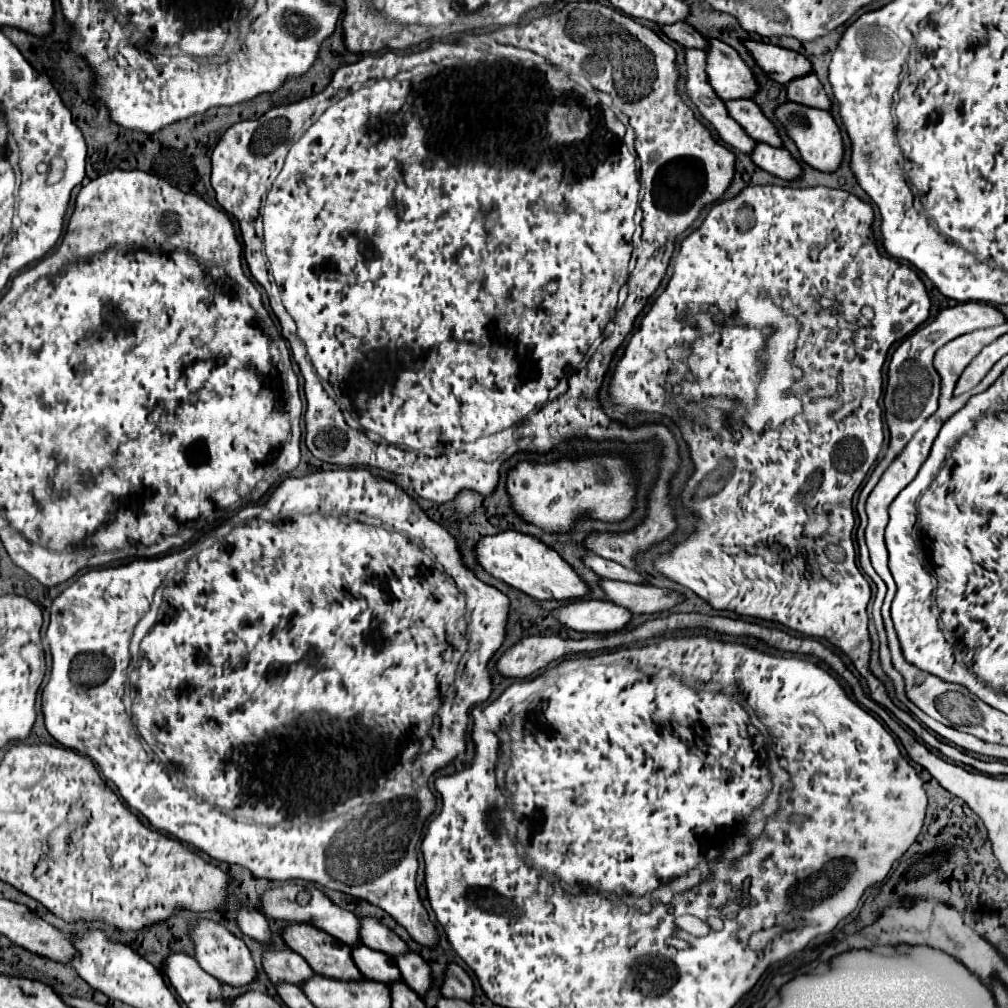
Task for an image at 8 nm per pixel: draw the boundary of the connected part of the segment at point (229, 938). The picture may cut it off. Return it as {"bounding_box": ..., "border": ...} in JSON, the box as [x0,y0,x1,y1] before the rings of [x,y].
{"bounding_box":[191,919,259,987],"border":[[[199,919],[191,927],[191,939],[195,941],[195,959],[201,965],[201,969],[205,969],[209,975],[213,975],[221,983],[231,987],[245,987],[257,979],[259,973],[247,945],[241,939],[237,939],[233,933],[229,933],[223,925],[207,919]]]}

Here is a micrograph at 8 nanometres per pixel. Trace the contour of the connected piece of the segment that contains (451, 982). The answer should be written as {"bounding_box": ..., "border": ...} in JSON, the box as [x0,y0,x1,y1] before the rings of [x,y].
{"bounding_box":[441,963,475,1001],"border":[[[451,963],[447,967],[447,973],[445,973],[445,983],[443,983],[443,989],[441,989],[443,997],[447,999],[463,999],[463,1001],[473,1001],[473,995],[475,995],[475,987],[473,987],[473,981],[471,977],[455,963]]]}

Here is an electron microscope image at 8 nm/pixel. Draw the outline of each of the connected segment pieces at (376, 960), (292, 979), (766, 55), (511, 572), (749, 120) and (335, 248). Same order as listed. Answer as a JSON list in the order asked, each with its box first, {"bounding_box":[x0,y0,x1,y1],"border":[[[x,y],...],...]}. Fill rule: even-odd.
[{"bounding_box":[353,945,403,985],"border":[[[359,945],[359,947],[353,947],[353,959],[355,959],[359,971],[365,977],[369,977],[371,981],[385,983],[385,985],[393,985],[397,979],[403,981],[399,969],[395,967],[395,959],[385,953]]]},{"bounding_box":[263,949,313,987],"border":[[[267,949],[263,957],[263,967],[269,979],[273,981],[273,985],[291,983],[301,987],[307,979],[313,977],[313,969],[307,965],[307,961],[303,961],[301,955],[289,949],[283,949],[283,951]]]},{"bounding_box":[747,41,813,85],"border":[[[747,41],[747,49],[755,57],[757,65],[781,85],[787,85],[789,81],[805,77],[813,71],[811,61],[801,53],[793,53],[777,45],[753,43],[753,41]]]},{"bounding_box":[477,531,589,601],"border":[[[505,531],[493,537],[483,537],[477,547],[477,557],[479,563],[485,567],[487,573],[491,573],[493,577],[505,581],[507,585],[531,595],[533,599],[539,601],[569,601],[569,599],[581,599],[585,595],[589,595],[589,587],[587,583],[577,575],[577,571],[563,561],[557,551],[549,549],[547,545],[543,545],[539,539],[517,533],[517,531]]]},{"bounding_box":[725,99,783,147],"border":[[[737,99],[725,103],[729,115],[741,123],[741,127],[759,143],[767,143],[771,147],[783,147],[783,141],[775,129],[775,125],[761,113],[759,105],[753,99]]]},{"bounding_box":[211,1,735,569],"border":[[[585,1],[585,3],[569,3],[569,5],[565,5],[565,7],[563,7],[563,9],[561,9],[561,11],[557,11],[557,13],[551,13],[551,15],[545,15],[545,17],[541,17],[541,19],[535,19],[535,21],[531,21],[531,23],[527,23],[527,25],[507,25],[507,27],[500,27],[500,28],[498,28],[498,29],[496,29],[496,30],[494,30],[494,31],[491,31],[491,32],[488,32],[488,33],[482,33],[482,34],[478,34],[478,33],[466,33],[466,35],[464,35],[464,36],[463,36],[463,37],[462,37],[462,38],[461,38],[461,39],[460,39],[460,40],[458,40],[458,41],[455,41],[455,42],[442,42],[442,41],[433,41],[433,43],[431,43],[431,45],[430,45],[430,46],[429,46],[429,47],[428,47],[428,48],[426,48],[426,49],[424,49],[424,50],[420,50],[420,51],[416,51],[416,52],[414,52],[414,53],[409,53],[409,54],[398,54],[398,53],[395,53],[395,52],[393,52],[393,51],[386,51],[386,52],[384,52],[384,53],[383,53],[383,54],[381,54],[381,55],[376,55],[376,56],[372,56],[372,55],[368,55],[368,56],[364,56],[364,57],[363,57],[363,58],[362,58],[362,59],[360,59],[360,60],[359,60],[359,61],[360,61],[360,62],[357,62],[357,63],[354,63],[354,64],[347,64],[347,65],[343,65],[343,66],[341,66],[341,67],[340,67],[340,68],[339,68],[339,69],[338,69],[338,70],[337,70],[337,71],[336,71],[336,72],[335,72],[335,73],[334,73],[334,75],[333,75],[333,77],[332,77],[332,80],[331,80],[331,82],[330,82],[330,84],[329,84],[329,85],[328,85],[328,86],[327,86],[327,87],[326,87],[326,88],[325,88],[325,89],[324,89],[324,90],[323,90],[323,91],[321,91],[321,92],[320,92],[320,93],[317,93],[317,94],[315,94],[315,95],[312,95],[312,96],[313,96],[313,97],[312,97],[312,96],[309,96],[309,97],[307,97],[307,99],[301,99],[301,101],[295,101],[295,103],[289,103],[289,105],[279,105],[279,107],[273,107],[273,109],[269,109],[269,111],[267,111],[267,113],[265,113],[265,115],[263,115],[263,117],[259,117],[259,119],[257,119],[257,121],[241,121],[241,123],[235,123],[235,125],[233,125],[233,127],[229,127],[229,129],[227,129],[227,131],[225,131],[225,135],[223,135],[223,137],[221,137],[221,141],[219,141],[219,143],[217,143],[217,147],[215,147],[215,149],[213,149],[213,155],[211,155],[211,163],[213,163],[213,171],[211,171],[211,185],[213,185],[213,189],[215,189],[215,197],[217,197],[217,203],[219,203],[219,205],[221,205],[221,207],[223,207],[223,209],[225,209],[225,211],[227,211],[227,213],[229,213],[229,215],[233,215],[233,217],[235,217],[235,219],[237,219],[237,221],[239,221],[239,227],[241,227],[241,237],[243,237],[243,245],[245,245],[245,261],[247,261],[247,265],[249,265],[249,271],[251,271],[251,275],[253,275],[253,277],[255,277],[255,281],[257,281],[257,283],[261,283],[261,287],[263,287],[263,289],[265,289],[265,293],[267,293],[267,297],[269,297],[269,305],[271,305],[271,309],[273,309],[273,313],[275,313],[275,315],[277,315],[277,319],[279,319],[279,323],[281,323],[281,335],[283,335],[283,337],[285,337],[285,339],[287,339],[287,341],[289,341],[289,347],[291,347],[291,353],[293,353],[293,359],[295,359],[295,361],[297,361],[297,365],[299,365],[299,369],[301,369],[301,375],[303,375],[303,377],[305,377],[305,397],[307,397],[307,411],[305,411],[305,429],[307,429],[307,433],[305,433],[305,445],[307,445],[307,449],[309,449],[309,451],[311,451],[311,453],[313,453],[313,455],[315,455],[315,457],[317,457],[317,459],[321,459],[321,461],[325,461],[325,463],[333,463],[333,465],[355,465],[355,463],[359,463],[359,465],[369,465],[369,467],[377,467],[377,469],[385,469],[385,471],[391,471],[391,473],[395,473],[395,475],[407,475],[407,477],[409,477],[409,479],[411,479],[411,483],[413,483],[413,487],[415,487],[415,491],[417,491],[417,493],[419,493],[419,495],[421,495],[421,497],[423,497],[423,499],[429,499],[429,501],[435,501],[435,503],[445,503],[445,501],[451,501],[451,499],[453,499],[453,497],[455,497],[455,495],[457,495],[457,493],[459,493],[459,491],[463,491],[463,489],[473,489],[473,491],[477,491],[477,493],[481,493],[481,495],[489,495],[489,493],[493,493],[493,491],[495,491],[495,487],[497,487],[497,481],[499,481],[499,467],[501,467],[501,463],[503,463],[503,461],[505,461],[505,459],[507,459],[507,457],[511,457],[511,455],[513,455],[513,453],[515,453],[515,450],[518,450],[518,449],[522,449],[522,450],[524,450],[524,451],[532,451],[532,452],[534,452],[534,453],[539,453],[539,454],[544,454],[544,453],[547,453],[547,452],[549,452],[549,449],[553,449],[553,447],[555,447],[555,445],[557,445],[557,443],[559,443],[559,441],[561,441],[561,439],[567,439],[567,437],[591,437],[591,439],[597,439],[597,441],[605,441],[605,439],[623,439],[623,441],[627,441],[627,443],[637,443],[637,441],[641,441],[641,439],[651,439],[651,437],[657,437],[657,439],[659,439],[659,441],[661,441],[661,443],[663,443],[663,451],[665,451],[665,457],[663,457],[663,461],[661,461],[661,473],[659,473],[659,481],[657,481],[657,485],[655,485],[655,491],[653,491],[653,495],[651,495],[651,501],[649,501],[649,515],[647,515],[647,521],[643,521],[643,525],[641,525],[641,527],[637,527],[637,529],[635,529],[635,531],[627,531],[627,533],[601,533],[601,535],[589,535],[589,537],[587,537],[587,547],[589,547],[589,549],[591,549],[591,551],[593,551],[593,553],[595,553],[595,555],[601,555],[601,557],[603,557],[603,559],[611,559],[611,561],[617,561],[617,563],[621,563],[621,565],[625,565],[625,567],[627,567],[627,569],[637,569],[637,563],[635,563],[635,555],[639,555],[639,553],[643,553],[643,551],[647,551],[647,549],[651,549],[651,547],[653,547],[653,545],[657,545],[657,543],[661,543],[661,541],[665,541],[665,539],[667,539],[667,538],[668,538],[668,537],[671,537],[671,535],[673,535],[673,534],[674,534],[674,533],[675,533],[675,531],[677,531],[677,523],[676,523],[676,522],[675,522],[675,516],[676,516],[676,514],[677,514],[677,508],[676,508],[676,506],[675,506],[675,507],[674,507],[674,505],[673,505],[673,501],[672,501],[672,498],[671,498],[671,497],[670,497],[670,495],[669,495],[669,488],[670,488],[670,484],[669,484],[669,483],[670,483],[670,480],[671,480],[671,479],[672,479],[672,477],[673,477],[673,475],[675,475],[675,472],[676,472],[676,471],[677,471],[677,470],[678,470],[678,468],[679,468],[679,466],[680,466],[680,465],[681,465],[681,457],[679,457],[679,447],[677,447],[677,439],[675,439],[675,435],[673,435],[673,433],[671,433],[671,431],[669,431],[669,427],[665,427],[665,425],[663,425],[663,423],[647,423],[647,425],[639,425],[639,427],[627,427],[627,425],[623,425],[623,423],[619,423],[619,421],[609,421],[609,417],[607,417],[607,415],[603,415],[603,407],[601,407],[601,403],[599,403],[599,389],[601,389],[601,385],[603,385],[603,377],[605,377],[605,373],[607,373],[607,371],[609,371],[609,363],[611,363],[611,359],[613,359],[613,355],[615,355],[615,351],[617,351],[617,349],[619,349],[619,345],[621,345],[621,343],[623,343],[623,341],[625,341],[625,337],[627,337],[627,335],[629,335],[629,333],[631,333],[631,329],[633,329],[633,321],[635,321],[635,319],[637,319],[637,315],[639,315],[639,313],[641,313],[641,311],[643,311],[643,307],[645,307],[645,305],[647,305],[647,299],[649,299],[649,297],[651,297],[651,295],[653,295],[653,293],[655,293],[655,291],[657,291],[657,287],[659,287],[659,283],[661,283],[661,281],[663,281],[663,277],[665,277],[665,273],[667,273],[667,267],[669,267],[669,261],[671,261],[671,255],[673,255],[673,249],[675,249],[675,239],[677,239],[677,237],[679,237],[679,235],[681,235],[681,233],[683,233],[683,231],[685,231],[685,229],[689,229],[689,227],[691,227],[691,225],[693,225],[693,223],[695,223],[695,219],[697,219],[697,217],[699,217],[699,213],[701,213],[701,209],[703,209],[703,207],[705,207],[705,205],[709,205],[709,203],[713,203],[713,201],[717,201],[717,199],[721,199],[721,197],[723,197],[723,193],[725,193],[725,191],[727,191],[727,189],[729,189],[729,185],[731,185],[731,181],[733,181],[733,175],[735,175],[735,153],[733,153],[733,151],[731,151],[731,149],[727,149],[727,147],[723,147],[723,145],[721,145],[721,143],[717,143],[717,141],[715,141],[715,139],[713,139],[713,135],[711,135],[711,131],[709,131],[709,129],[707,129],[707,127],[705,127],[705,125],[703,125],[703,123],[701,123],[701,121],[699,121],[699,119],[697,119],[697,117],[695,117],[695,113],[693,113],[693,109],[691,109],[691,107],[689,107],[689,105],[687,105],[687,103],[685,103],[685,101],[683,101],[683,99],[681,99],[681,97],[679,97],[679,93],[677,93],[677,79],[679,79],[679,71],[677,71],[677,53],[675,53],[675,49],[673,49],[673,47],[671,47],[671,45],[669,45],[669,43],[665,43],[665,41],[663,41],[663,39],[661,39],[661,37],[659,37],[659,35],[657,35],[657,33],[655,33],[655,31],[651,31],[651,29],[647,29],[647,27],[645,27],[645,25],[641,25],[641,23],[637,23],[637,21],[633,21],[633,19],[631,19],[631,17],[627,17],[627,15],[625,15],[625,13],[619,13],[619,11],[617,11],[617,9],[613,9],[613,7],[605,7],[605,5],[601,5],[601,3],[597,3],[597,1]],[[575,75],[585,75],[585,77],[587,77],[587,79],[589,79],[589,81],[591,81],[591,85],[593,85],[593,89],[594,89],[594,90],[598,90],[598,91],[600,91],[600,92],[603,92],[603,93],[609,93],[609,95],[611,95],[611,97],[613,97],[613,105],[615,105],[615,107],[619,107],[619,109],[621,109],[621,111],[623,111],[623,113],[625,113],[625,115],[627,115],[627,117],[629,117],[629,125],[631,125],[631,127],[633,127],[633,131],[635,131],[635,151],[637,151],[637,157],[639,157],[639,161],[641,161],[641,169],[639,169],[639,177],[641,177],[641,185],[643,185],[643,187],[645,187],[645,193],[647,193],[647,195],[643,195],[643,201],[641,201],[641,209],[643,209],[643,237],[641,237],[641,239],[643,239],[643,243],[641,243],[641,255],[639,255],[639,259],[637,259],[637,265],[635,265],[635,269],[633,269],[633,271],[631,271],[631,275],[629,275],[629,271],[627,271],[627,265],[629,265],[629,257],[631,257],[631,249],[633,249],[633,245],[631,245],[631,235],[633,235],[633,231],[635,231],[635,223],[633,223],[633,215],[635,215],[635,209],[637,209],[637,205],[639,205],[639,203],[637,203],[637,195],[639,195],[639,179],[637,179],[637,167],[635,167],[635,157],[633,157],[633,155],[631,155],[631,153],[629,153],[629,149],[627,149],[627,145],[625,145],[625,141],[623,141],[623,137],[625,137],[625,125],[623,125],[623,123],[621,123],[621,121],[619,121],[619,119],[617,119],[617,117],[615,117],[615,113],[613,113],[613,111],[611,111],[611,109],[609,109],[609,107],[607,107],[607,105],[603,105],[603,103],[599,103],[599,99],[595,99],[595,97],[593,97],[593,95],[591,95],[591,93],[589,93],[589,91],[583,91],[583,87],[579,87],[579,85],[577,85],[577,83],[575,83],[575,81],[571,81],[571,79],[569,79],[569,76],[575,76]],[[265,197],[267,197],[267,201],[265,201],[265,207],[263,207],[263,225],[264,225],[264,235],[263,235],[263,239],[262,239],[262,243],[261,243],[261,239],[259,239],[259,237],[257,237],[257,235],[255,235],[255,228],[254,228],[254,225],[253,225],[253,223],[255,223],[255,219],[257,219],[257,218],[258,218],[258,217],[259,217],[259,215],[260,215],[260,207],[261,207],[261,201],[263,201],[263,199],[264,199],[264,198],[265,198]],[[627,275],[629,275],[629,297],[627,297],[627,299],[625,299],[625,303],[623,303],[623,307],[621,307],[621,309],[619,309],[619,311],[617,311],[617,295],[619,295],[619,289],[621,289],[621,285],[623,285],[623,283],[625,283],[625,281],[627,281]],[[603,329],[605,329],[605,331],[608,331],[608,332],[609,332],[609,333],[607,333],[607,334],[609,334],[609,337],[607,337],[607,339],[603,339],[603,340],[595,340],[595,339],[597,339],[597,337],[599,337],[599,335],[601,335],[601,333],[603,333]],[[585,353],[587,353],[587,355],[588,355],[588,360],[590,360],[590,359],[591,359],[591,361],[589,361],[589,363],[587,363],[587,367],[585,367],[585,369],[581,369],[581,371],[579,371],[579,373],[573,373],[573,375],[571,375],[571,377],[569,377],[569,389],[567,389],[567,391],[565,391],[565,393],[563,393],[563,395],[559,395],[559,397],[557,397],[557,399],[553,399],[553,401],[547,401],[547,397],[549,397],[549,391],[551,391],[551,389],[553,389],[553,387],[555,387],[555,385],[557,385],[557,383],[559,383],[559,381],[561,381],[561,379],[563,379],[563,377],[565,377],[565,373],[567,373],[567,371],[571,371],[571,369],[575,369],[575,367],[577,367],[577,365],[579,365],[579,363],[581,363],[581,361],[583,361],[583,357],[585,357]],[[317,376],[319,376],[319,377],[321,377],[321,379],[325,379],[325,381],[329,381],[329,383],[331,383],[331,385],[333,385],[333,387],[335,387],[335,389],[337,389],[337,395],[339,395],[339,397],[347,397],[347,399],[349,399],[349,403],[351,403],[351,407],[353,407],[353,409],[355,409],[355,413],[357,413],[357,415],[359,415],[359,423],[361,423],[361,427],[363,427],[363,429],[369,429],[369,431],[375,431],[375,433],[379,433],[379,435],[381,435],[381,437],[383,437],[383,439],[385,439],[385,441],[387,441],[387,443],[385,443],[385,441],[381,441],[381,443],[375,443],[375,441],[371,441],[371,439],[369,439],[369,437],[367,437],[367,435],[365,435],[365,431],[357,431],[357,429],[351,429],[351,427],[349,427],[349,425],[345,425],[345,421],[343,421],[343,413],[341,413],[341,411],[339,411],[339,407],[338,407],[338,406],[337,406],[337,405],[336,405],[336,403],[335,403],[335,402],[334,402],[334,400],[333,400],[333,399],[331,399],[331,397],[329,397],[329,395],[327,395],[327,393],[326,393],[326,392],[325,392],[325,390],[324,390],[324,388],[323,388],[323,386],[322,386],[322,384],[321,384],[321,382],[320,382],[320,381],[319,381],[319,379],[318,379],[318,378],[317,378]],[[524,418],[525,418],[525,425],[521,425],[521,437],[525,437],[525,439],[523,439],[523,438],[519,438],[519,439],[518,439],[518,438],[516,438],[516,434],[514,434],[514,432],[515,432],[515,431],[516,431],[516,430],[517,430],[517,429],[518,429],[518,425],[515,425],[515,424],[518,424],[518,423],[520,423],[520,422],[521,422],[521,421],[522,421],[522,420],[523,420],[523,419],[524,419]]]}]

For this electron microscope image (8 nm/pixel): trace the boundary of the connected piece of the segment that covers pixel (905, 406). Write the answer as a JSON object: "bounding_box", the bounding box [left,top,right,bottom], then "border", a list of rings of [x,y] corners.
{"bounding_box":[859,303,1005,505],"border":[[[961,303],[957,307],[949,307],[943,309],[935,321],[927,323],[925,327],[917,329],[913,335],[909,335],[893,353],[891,363],[889,363],[889,381],[887,381],[887,389],[885,389],[885,421],[891,433],[889,439],[889,447],[885,457],[879,461],[879,465],[875,467],[873,475],[869,477],[863,493],[861,493],[861,501],[859,505],[863,505],[863,499],[871,493],[871,489],[877,485],[879,477],[883,475],[883,471],[891,465],[891,461],[903,451],[903,447],[911,441],[911,437],[915,435],[915,431],[925,423],[925,419],[929,415],[935,413],[937,409],[937,399],[939,399],[939,375],[933,366],[933,359],[936,351],[941,348],[943,343],[949,343],[953,337],[959,337],[963,333],[971,333],[975,329],[985,329],[985,327],[995,327],[1005,323],[1005,315],[987,303]]]}

